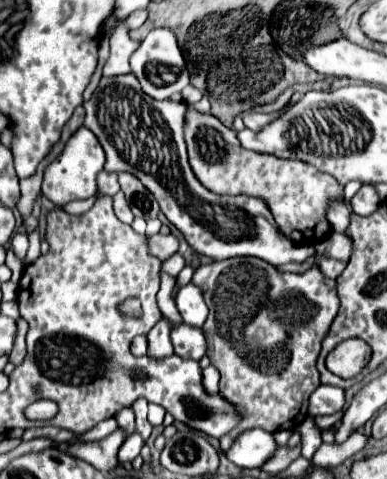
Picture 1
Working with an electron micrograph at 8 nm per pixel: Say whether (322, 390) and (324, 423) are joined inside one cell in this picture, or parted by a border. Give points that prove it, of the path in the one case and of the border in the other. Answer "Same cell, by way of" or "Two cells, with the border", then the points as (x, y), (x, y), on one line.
Two cells, with the border (313, 418), (321, 415), (332, 415), (333, 413), (343, 410)

